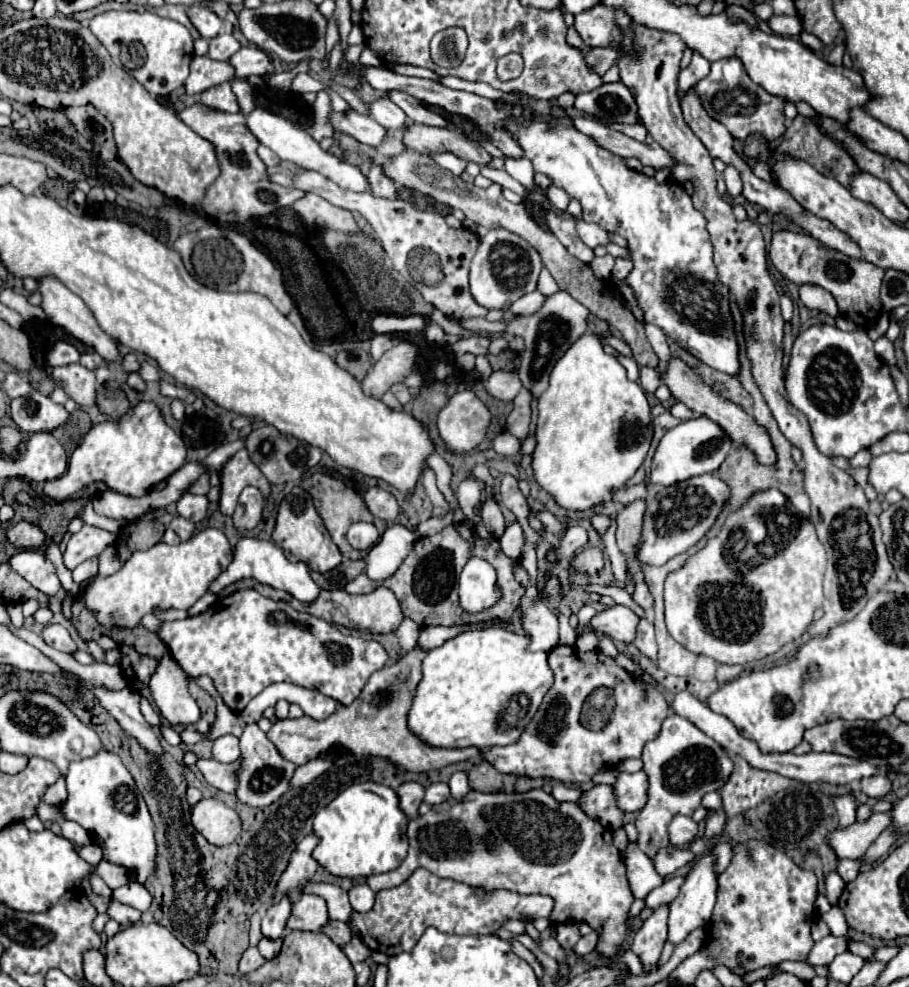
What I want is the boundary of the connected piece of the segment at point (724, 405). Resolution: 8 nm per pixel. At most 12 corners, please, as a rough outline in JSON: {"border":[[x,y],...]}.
{"border":[[681,359],[663,377],[641,367],[641,387],[661,383],[677,401],[747,445],[763,465],[777,457],[767,431],[717,395]]}

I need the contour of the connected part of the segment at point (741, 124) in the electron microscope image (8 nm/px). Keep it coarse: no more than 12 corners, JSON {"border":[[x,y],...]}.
{"border":[[735,57],[695,85],[737,139],[785,133],[785,101],[757,87]]}

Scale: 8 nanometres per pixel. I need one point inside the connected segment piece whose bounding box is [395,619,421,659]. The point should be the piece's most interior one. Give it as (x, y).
(408, 631)

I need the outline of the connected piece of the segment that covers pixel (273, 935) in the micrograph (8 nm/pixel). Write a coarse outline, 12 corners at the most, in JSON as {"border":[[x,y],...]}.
{"border":[[283,897],[269,907],[261,933],[267,939],[285,935],[291,901]]}

